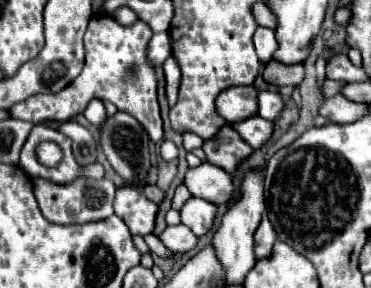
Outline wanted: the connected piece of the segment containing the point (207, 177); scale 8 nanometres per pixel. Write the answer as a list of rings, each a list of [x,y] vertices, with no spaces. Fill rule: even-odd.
[[[202,163],[200,167],[188,169],[184,185],[194,197],[206,199],[214,205],[226,205],[234,195],[230,175],[212,163]]]

